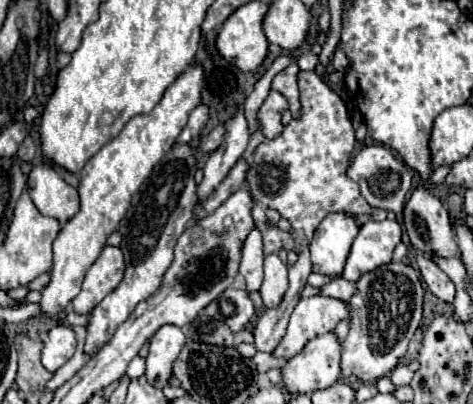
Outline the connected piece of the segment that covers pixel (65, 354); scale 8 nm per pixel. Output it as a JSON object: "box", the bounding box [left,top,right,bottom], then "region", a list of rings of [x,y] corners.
{"box":[42,325,76,371],"region":[[[56,325],[48,331],[48,339],[42,349],[42,365],[48,371],[62,367],[76,351],[76,335],[70,325]]]}

